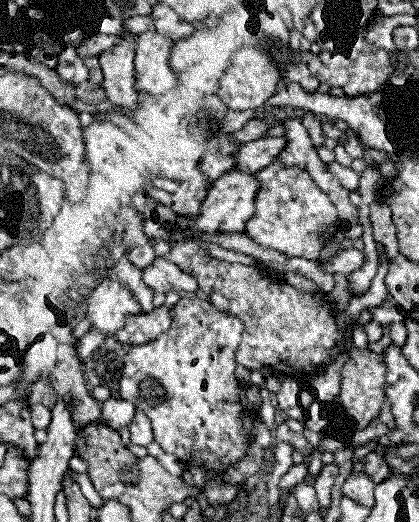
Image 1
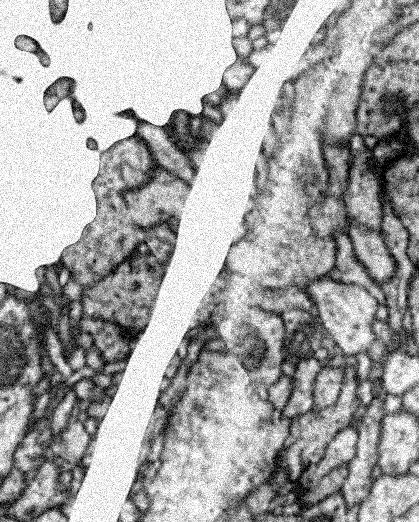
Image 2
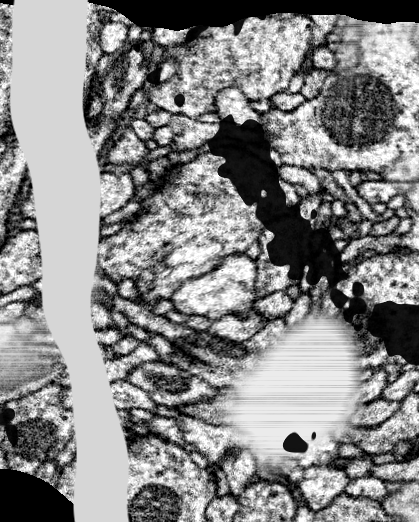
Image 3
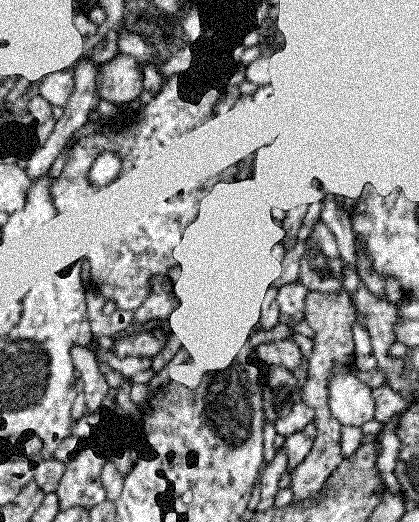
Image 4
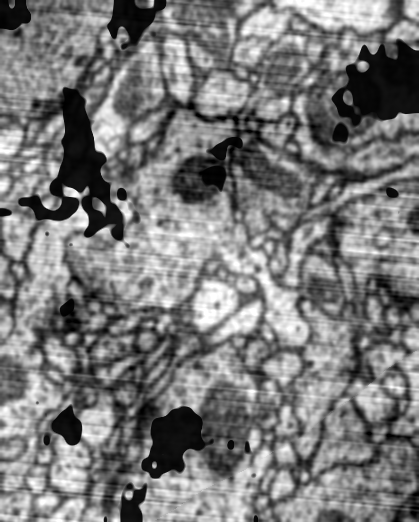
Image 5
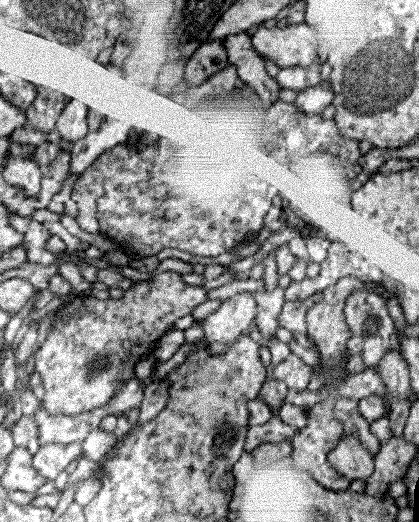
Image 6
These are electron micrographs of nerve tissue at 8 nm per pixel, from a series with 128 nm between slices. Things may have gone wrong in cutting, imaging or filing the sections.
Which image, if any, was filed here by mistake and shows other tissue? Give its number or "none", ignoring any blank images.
none

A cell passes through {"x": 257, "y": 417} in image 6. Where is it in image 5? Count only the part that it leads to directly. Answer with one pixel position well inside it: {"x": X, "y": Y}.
{"x": 271, "y": 399}

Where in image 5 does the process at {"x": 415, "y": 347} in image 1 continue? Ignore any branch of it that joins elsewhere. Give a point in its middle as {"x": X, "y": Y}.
{"x": 5, "y": 283}

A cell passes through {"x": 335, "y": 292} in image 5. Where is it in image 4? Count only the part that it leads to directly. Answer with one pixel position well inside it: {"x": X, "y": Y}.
{"x": 321, "y": 270}

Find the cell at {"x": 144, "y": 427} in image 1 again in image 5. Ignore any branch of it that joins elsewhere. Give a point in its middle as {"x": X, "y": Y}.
{"x": 288, "y": 427}

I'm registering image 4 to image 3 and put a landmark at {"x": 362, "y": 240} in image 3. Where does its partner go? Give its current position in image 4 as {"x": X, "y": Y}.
{"x": 140, "y": 387}

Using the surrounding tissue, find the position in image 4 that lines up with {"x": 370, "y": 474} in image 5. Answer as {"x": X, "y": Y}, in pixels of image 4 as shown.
{"x": 353, "y": 481}

